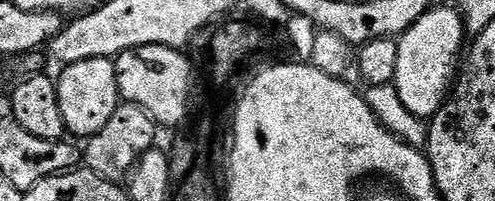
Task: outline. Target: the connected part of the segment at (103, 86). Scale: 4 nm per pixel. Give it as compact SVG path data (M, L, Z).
M94 58L66 63L60 70L63 71L57 74L55 87L57 100L61 100L61 116L65 116L68 135L79 140L92 138L101 132L101 128L105 128L105 123L121 104L115 63L109 58Z

